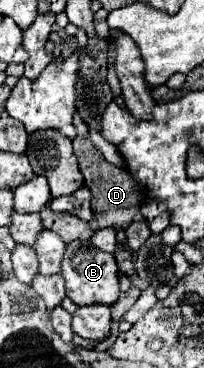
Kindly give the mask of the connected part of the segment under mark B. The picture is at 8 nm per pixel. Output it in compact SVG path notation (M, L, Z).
M67 244L63 258L63 278L67 282L67 296L77 306L89 304L105 304L111 306L119 300L119 268L111 254L101 252L93 244Z

